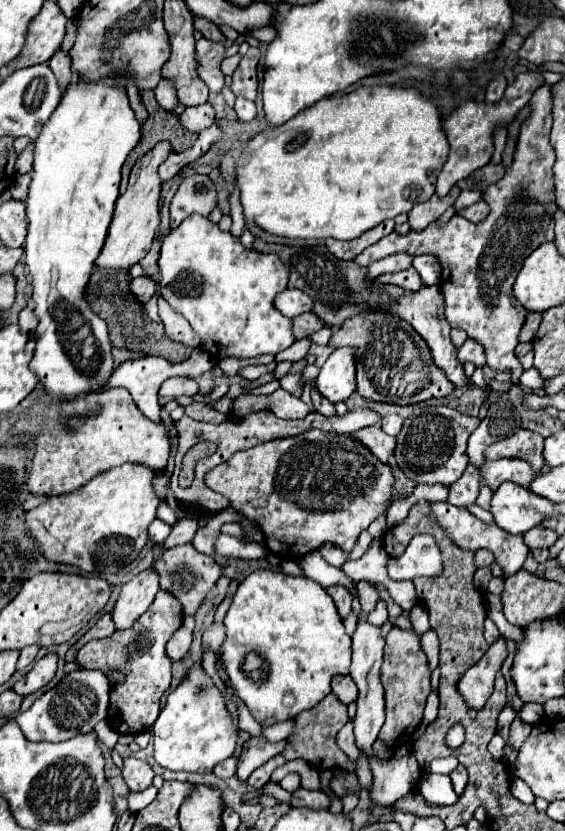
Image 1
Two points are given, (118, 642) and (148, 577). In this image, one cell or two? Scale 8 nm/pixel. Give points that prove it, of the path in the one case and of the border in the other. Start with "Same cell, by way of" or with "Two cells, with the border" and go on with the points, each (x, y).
Two cells, with the border (116, 630), (125, 630), (132, 627), (133, 623), (153, 604), (160, 589)

